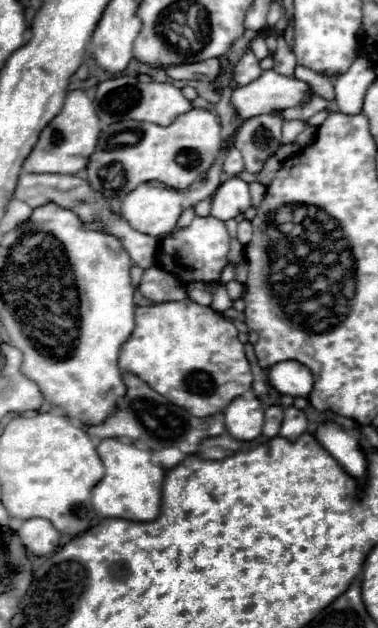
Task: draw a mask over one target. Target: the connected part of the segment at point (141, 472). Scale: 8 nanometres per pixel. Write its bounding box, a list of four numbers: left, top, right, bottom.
[92,438,164,522]

